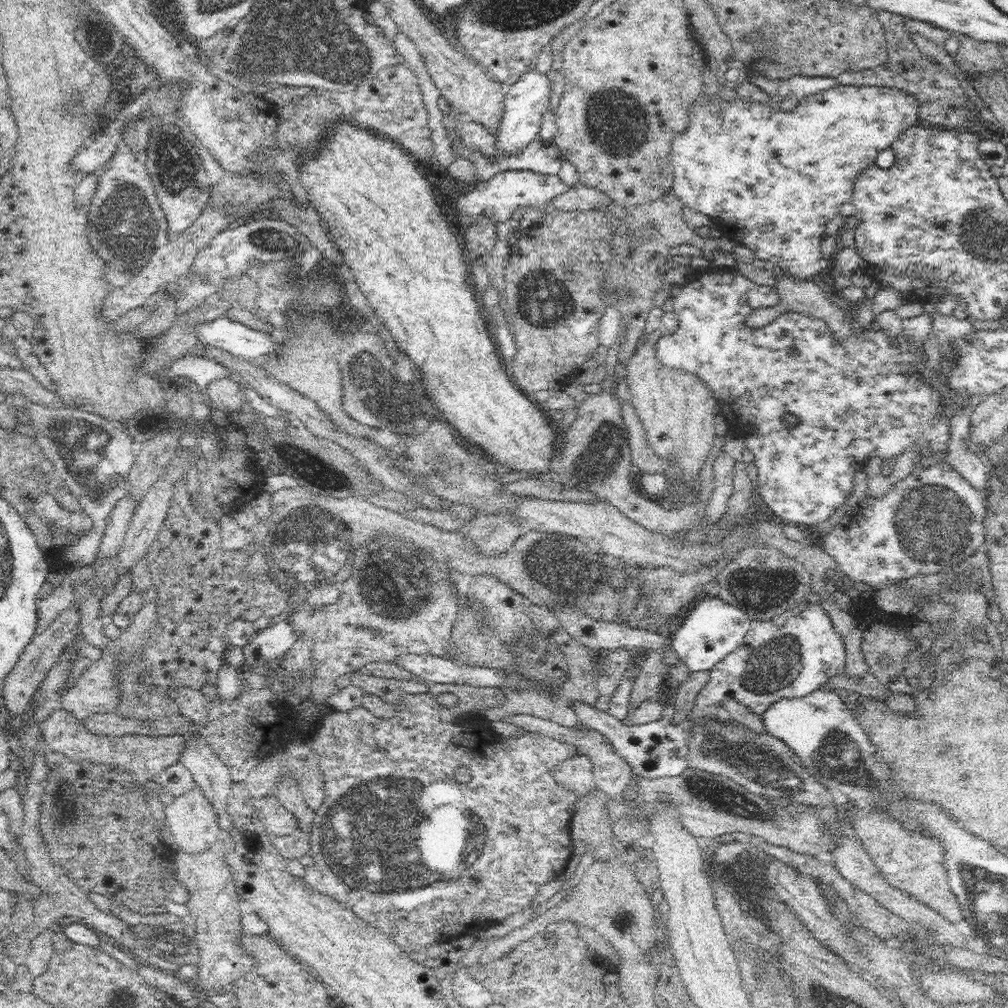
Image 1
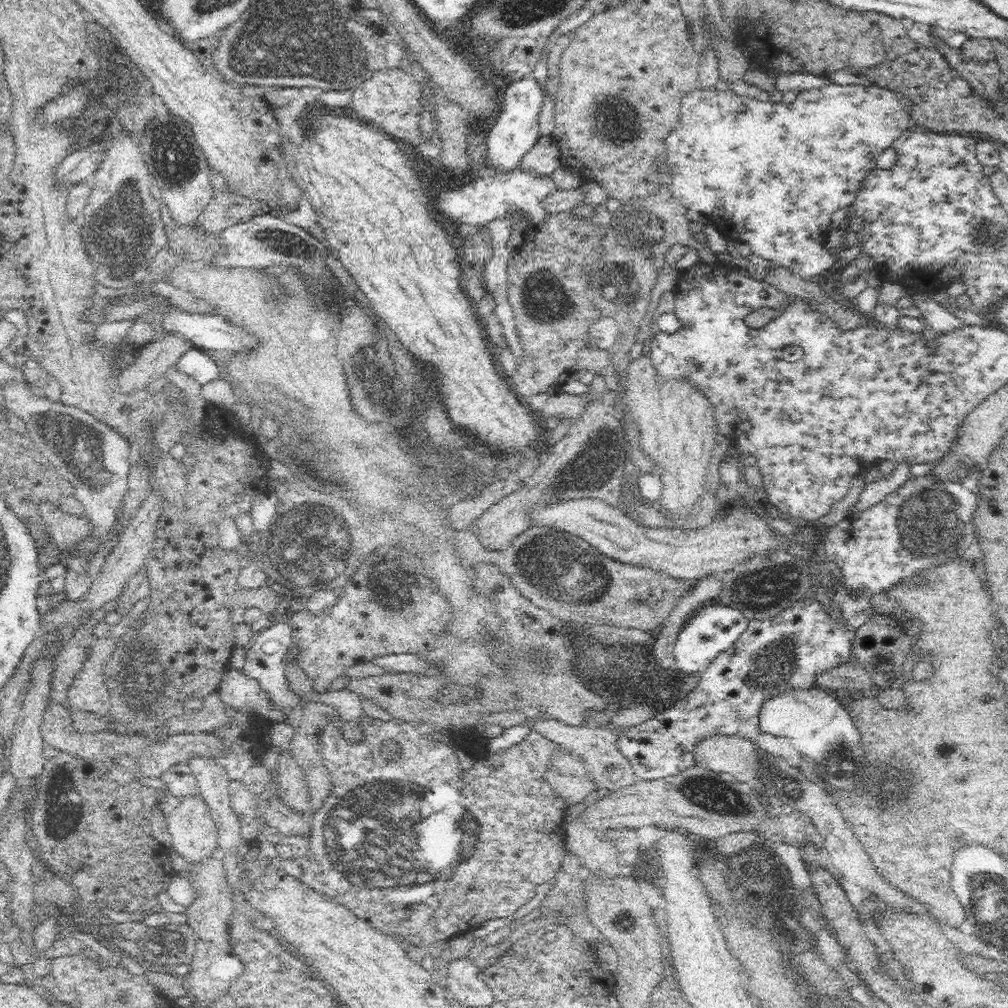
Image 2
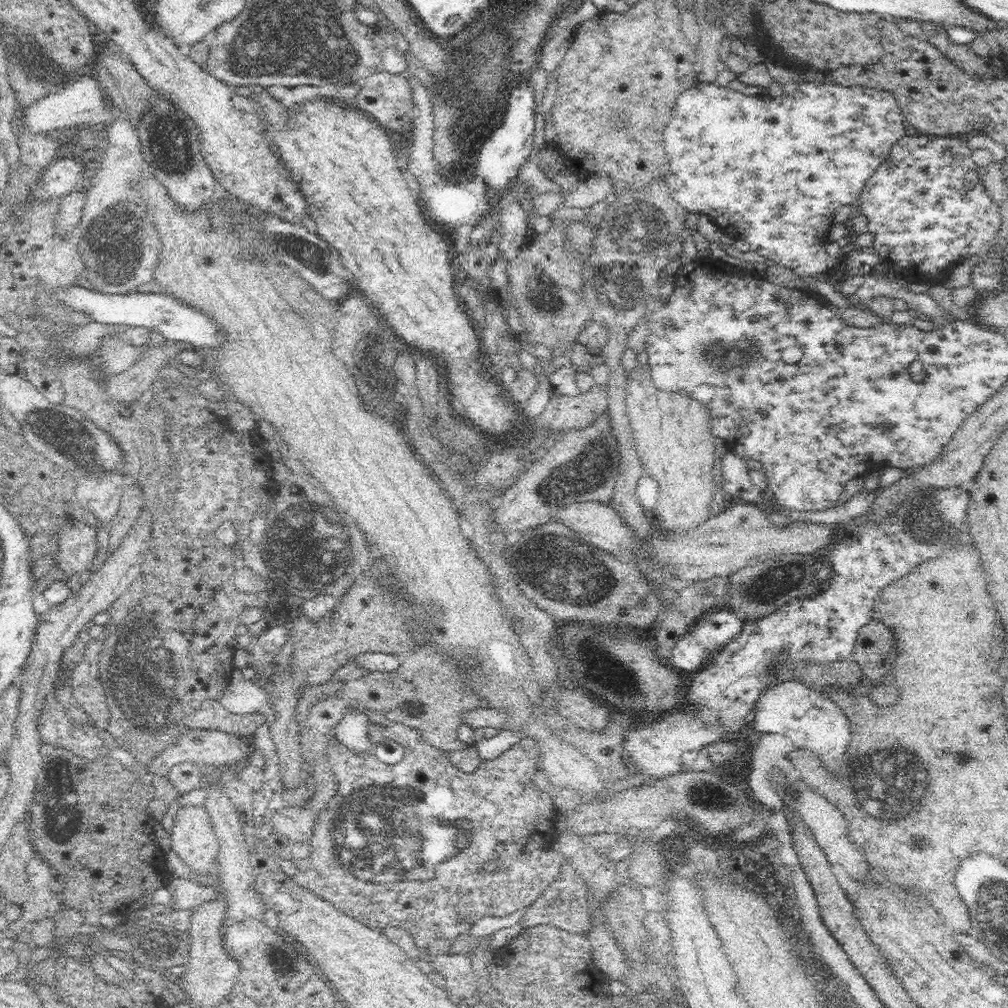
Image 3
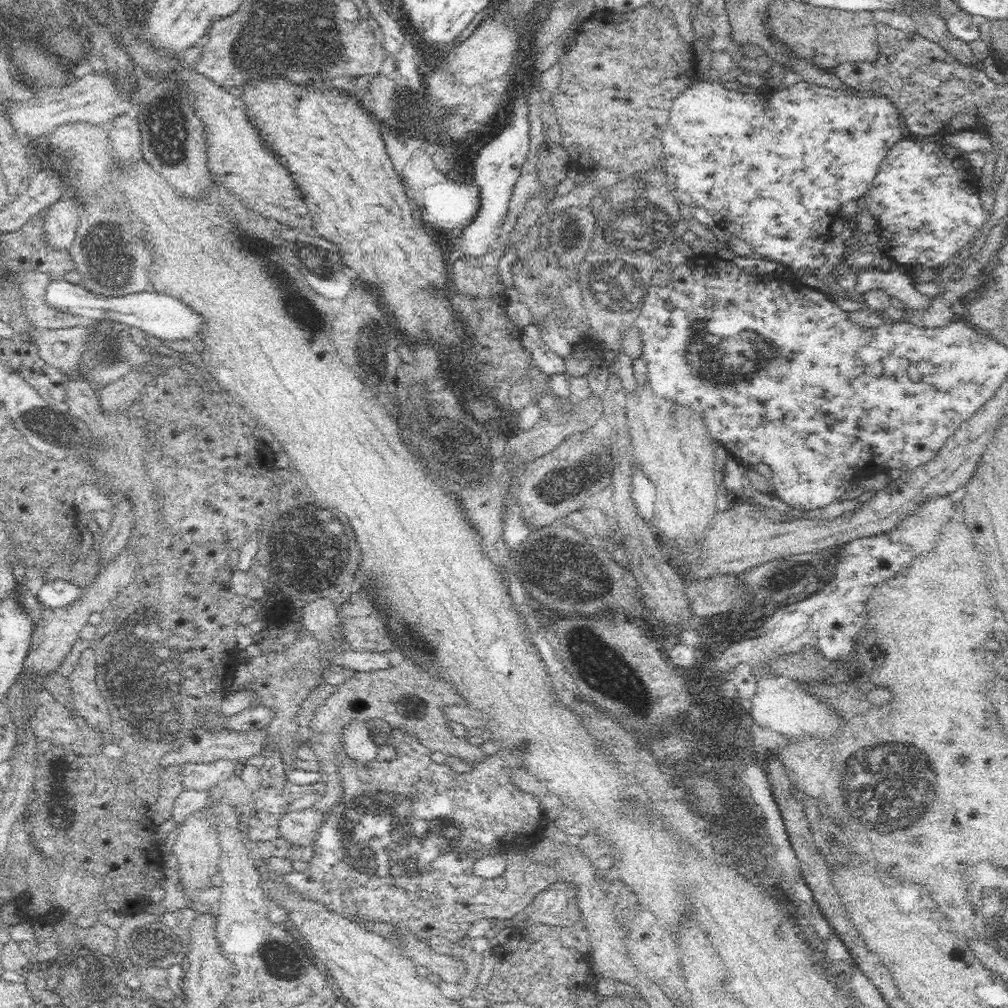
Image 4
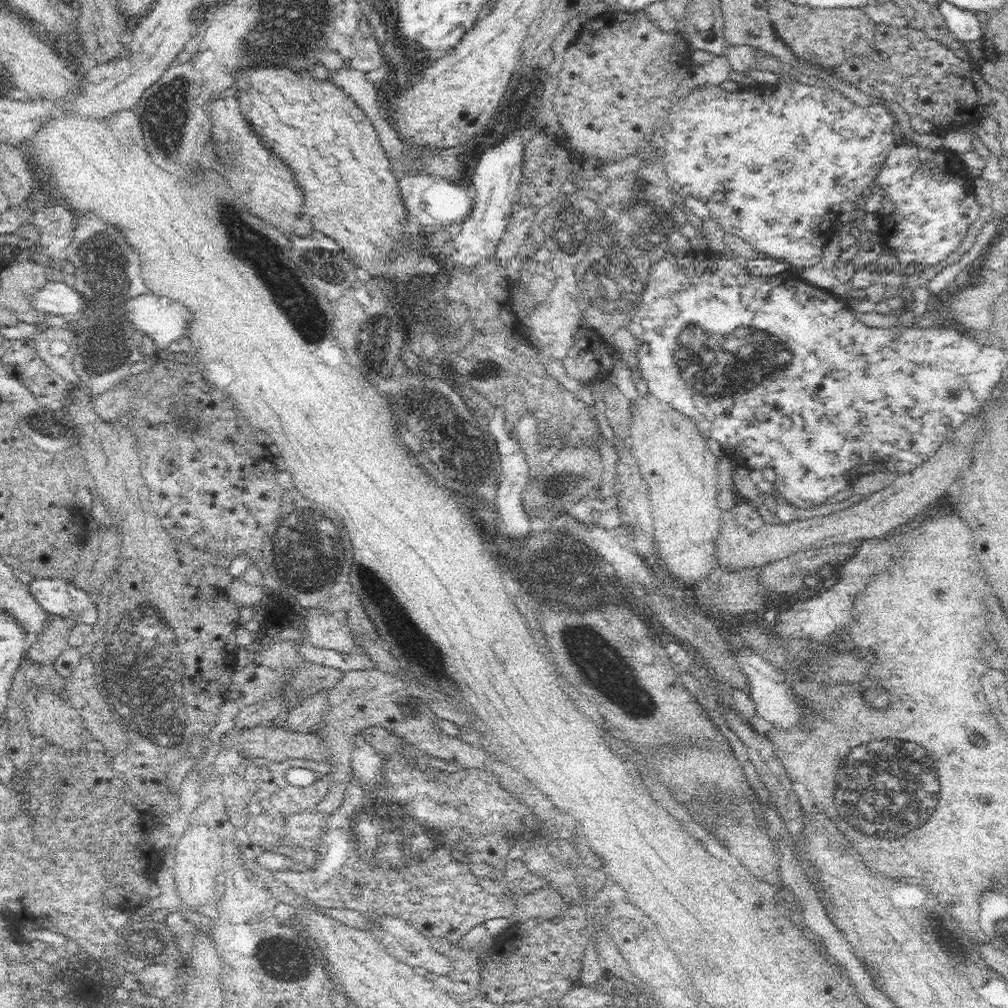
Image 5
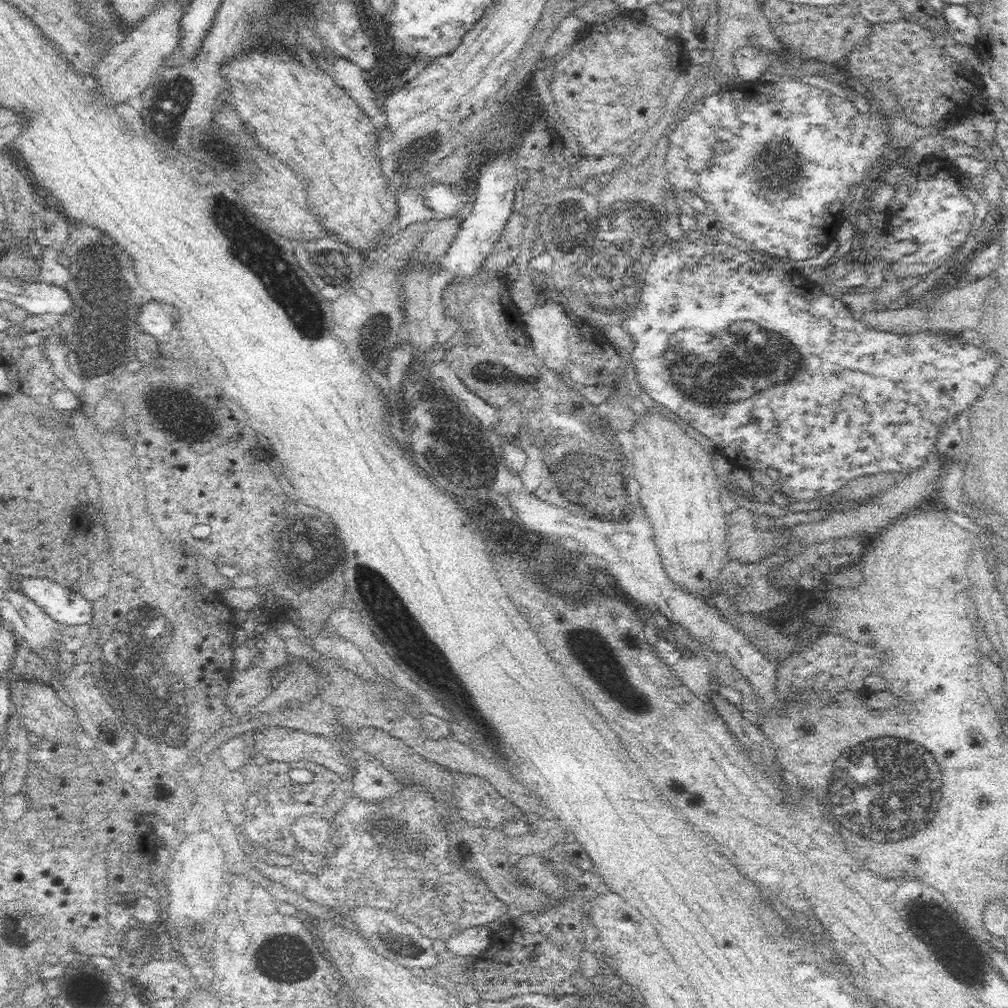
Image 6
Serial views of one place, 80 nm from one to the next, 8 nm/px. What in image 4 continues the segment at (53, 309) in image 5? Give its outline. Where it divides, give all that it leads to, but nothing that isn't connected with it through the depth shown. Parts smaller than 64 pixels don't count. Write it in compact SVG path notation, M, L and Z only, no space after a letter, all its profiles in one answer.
M62 278L50 281L45 292L45 303L70 316L76 316L81 324L108 319L121 322L132 329L143 329L149 332L149 339L157 346L166 340L188 340L188 338L201 340L199 334L203 329L203 320L200 314L168 293L158 293L149 289L140 293L128 293L122 298L98 296L98 294L90 292L90 289L84 288L84 285L73 284Z

